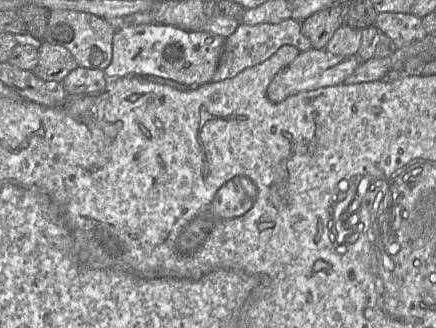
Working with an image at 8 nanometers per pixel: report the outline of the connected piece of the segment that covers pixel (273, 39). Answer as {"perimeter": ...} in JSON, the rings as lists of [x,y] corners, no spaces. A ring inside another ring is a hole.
{"perimeter":[[[291,18],[277,24],[246,25],[239,23],[237,29],[225,39],[223,52],[211,81],[220,82],[233,78],[245,69],[263,63],[284,45],[294,46],[300,52],[312,48],[311,42],[301,31],[299,21]]]}

